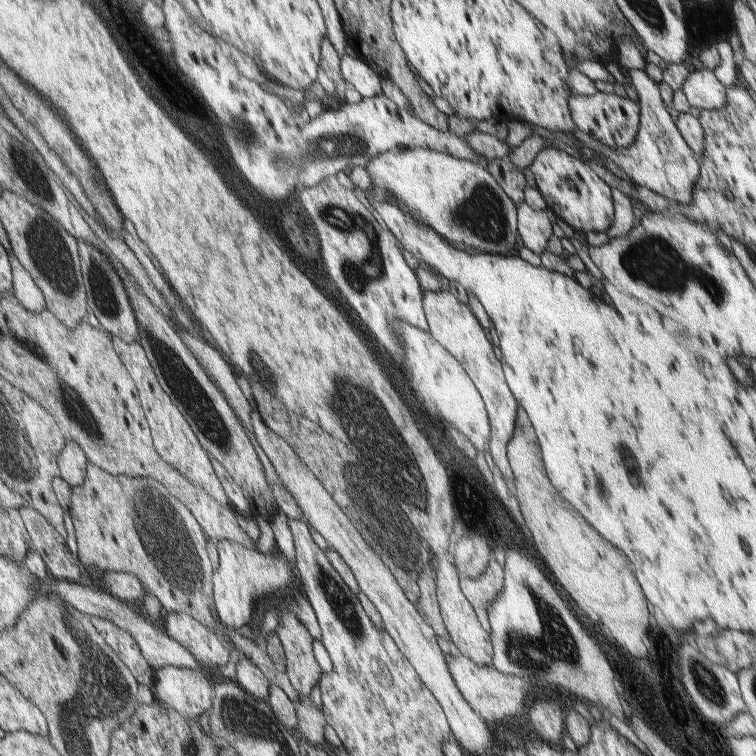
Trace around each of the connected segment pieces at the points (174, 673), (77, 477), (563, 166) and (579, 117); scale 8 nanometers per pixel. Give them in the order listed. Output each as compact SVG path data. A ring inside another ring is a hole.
M164 666L156 670L156 680L150 685L151 692L168 707L179 712L186 720L199 720L205 712L212 710L214 700L214 686L210 678L200 670L190 668L176 668L176 666Z
M76 440L67 442L66 450L59 456L63 478L73 486L84 486L88 482L88 470L93 465L83 446Z
M547 146L538 152L529 167L534 174L537 188L547 204L551 216L559 216L574 232L608 232L614 222L614 208L610 186L598 178L594 170L556 146Z
M596 92L594 96L580 96L572 93L570 100L570 114L576 127L590 134L594 139L599 140L604 146L612 149L624 149L632 146L638 134L640 126L640 100L632 101L630 98L623 98L616 93Z

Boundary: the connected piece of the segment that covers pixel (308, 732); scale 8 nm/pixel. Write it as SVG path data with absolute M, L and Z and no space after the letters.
M308 698L301 700L295 705L296 714L298 714L298 730L296 736L301 740L312 743L313 745L321 745L324 740L325 727L328 725L324 718L323 710L314 706Z

